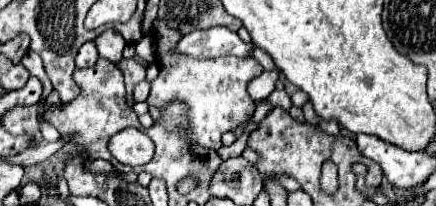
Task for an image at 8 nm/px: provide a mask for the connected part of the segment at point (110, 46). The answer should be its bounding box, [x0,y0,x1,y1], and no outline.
[97,30,127,62]

